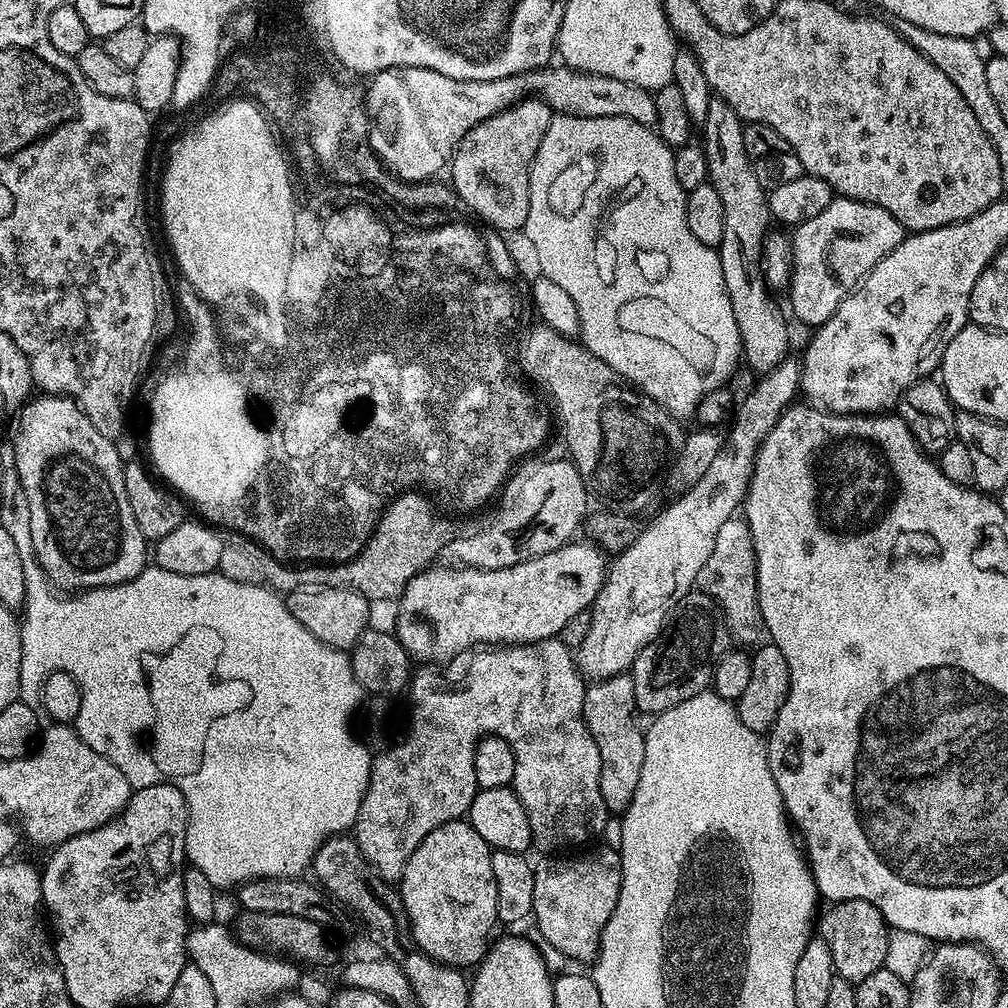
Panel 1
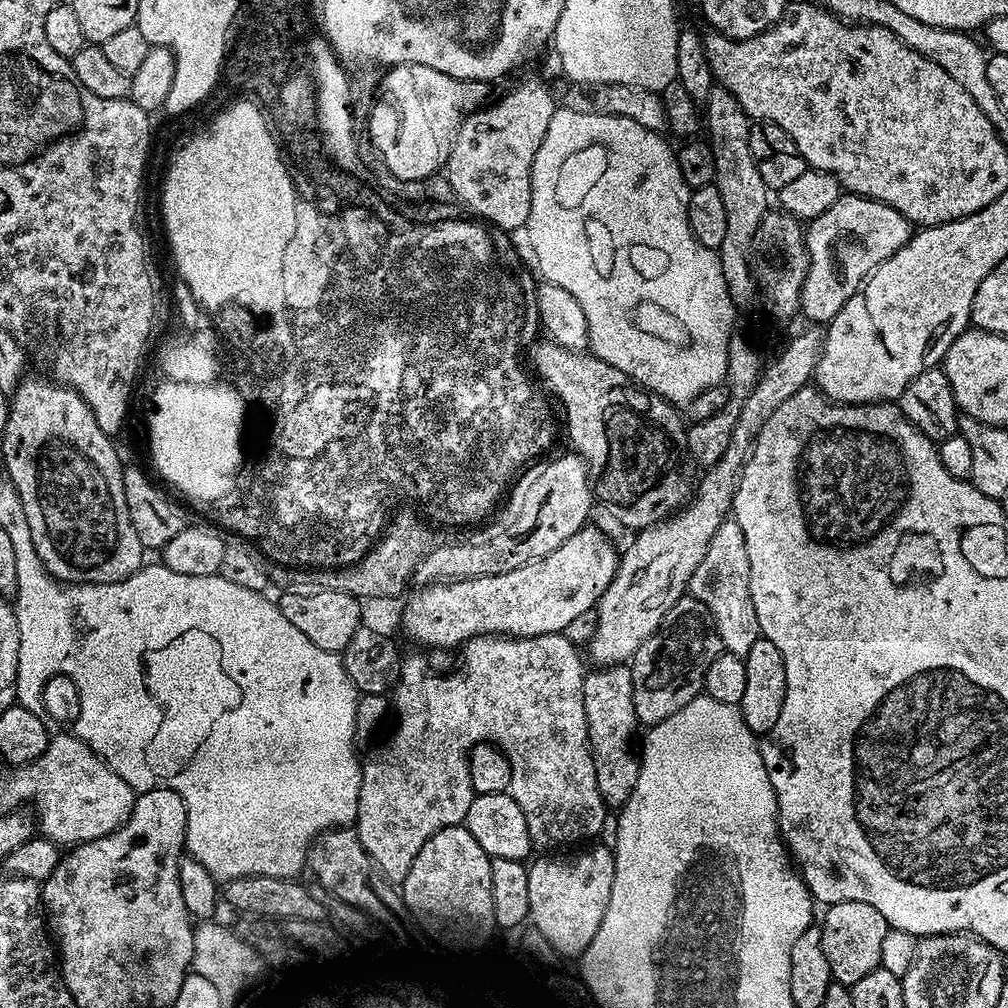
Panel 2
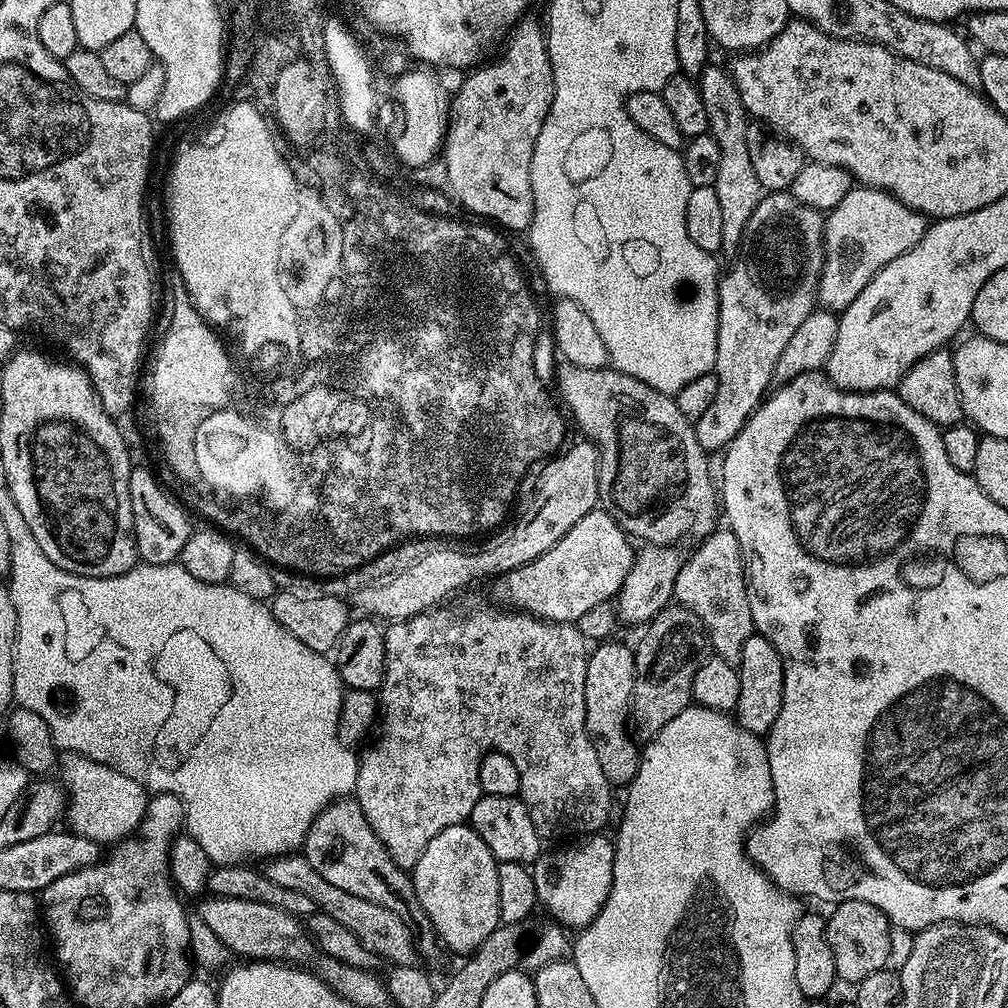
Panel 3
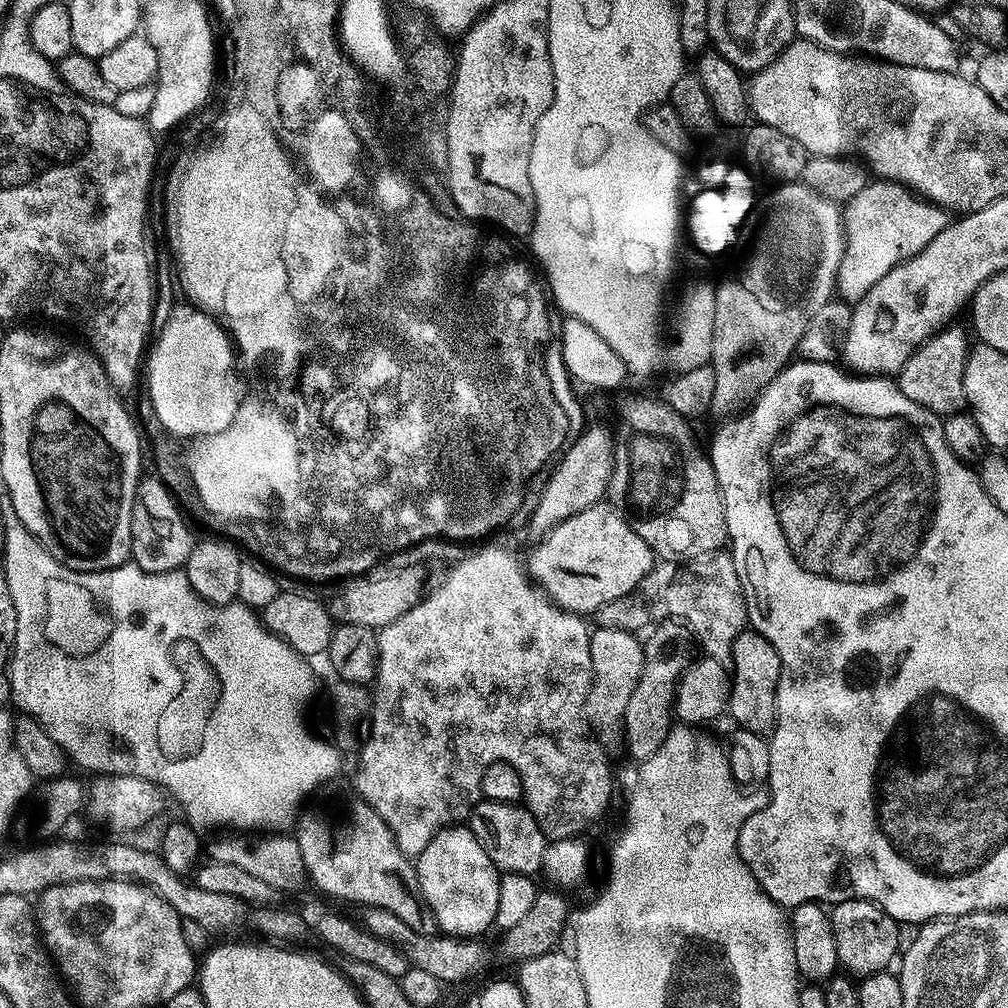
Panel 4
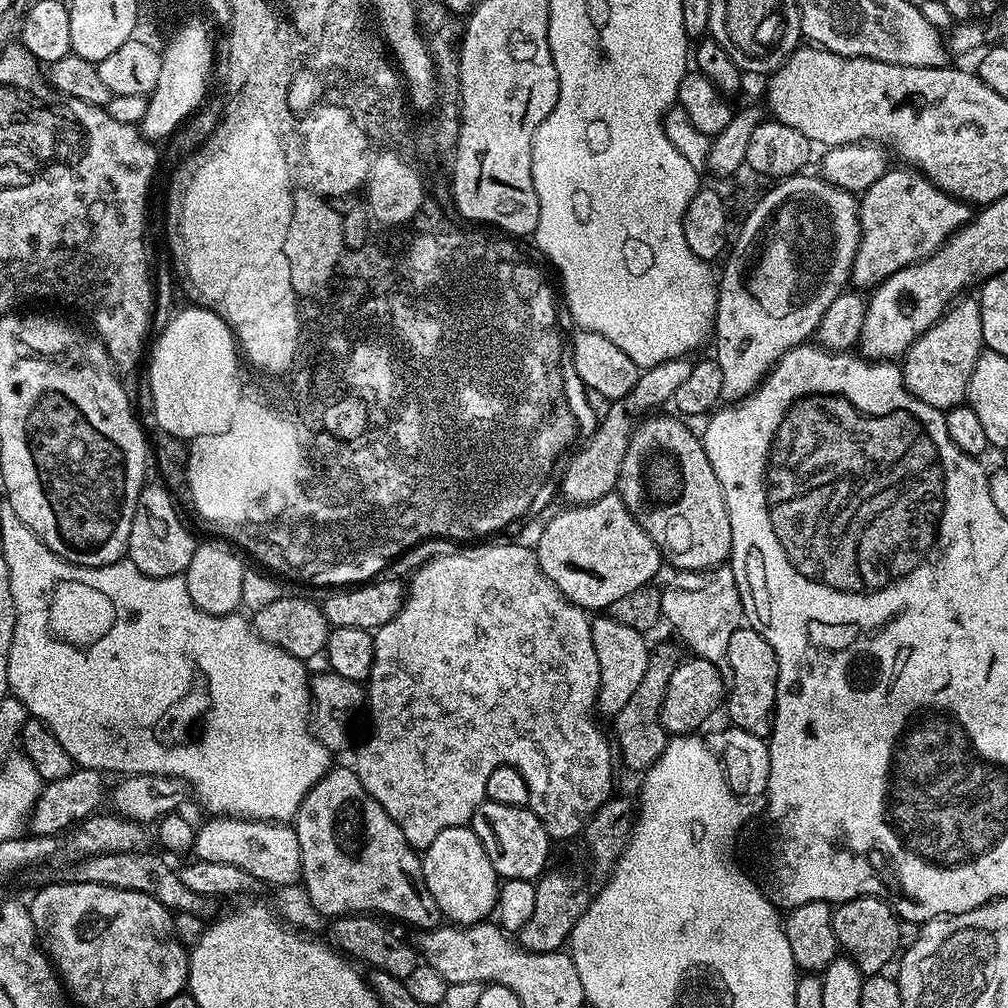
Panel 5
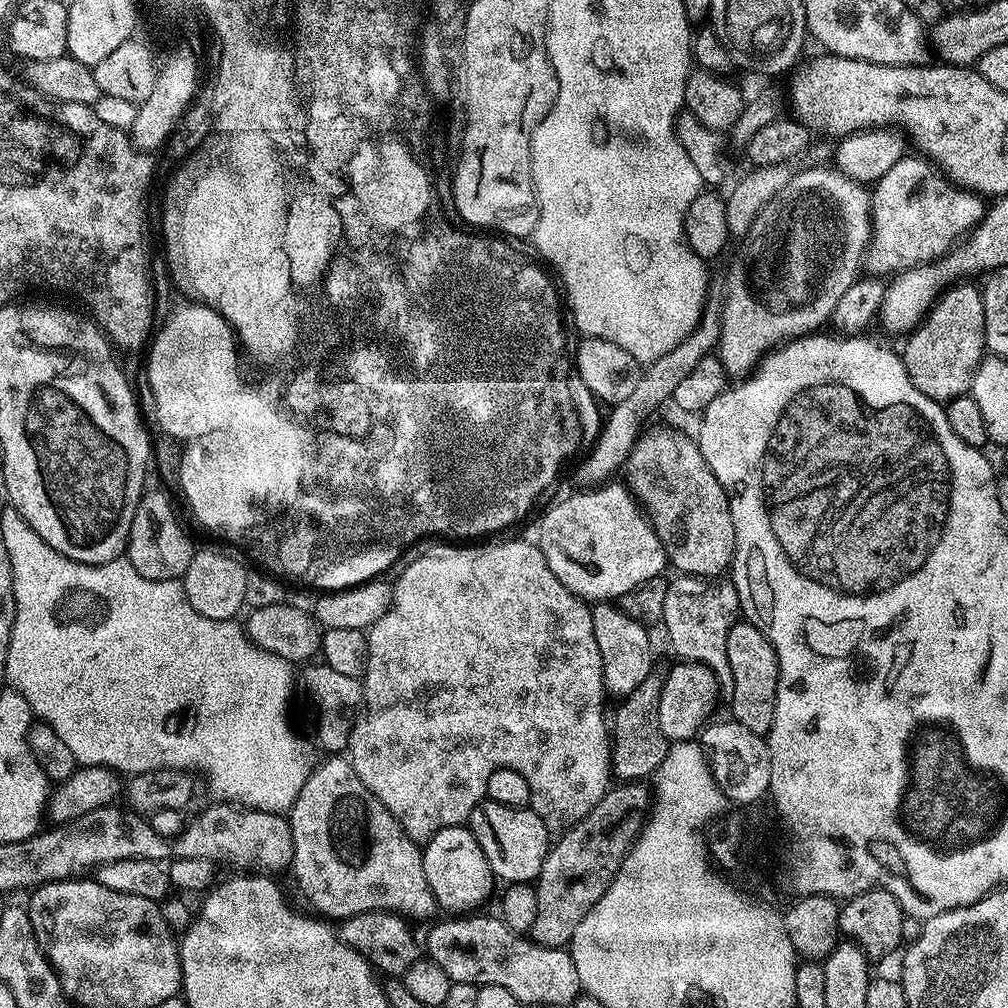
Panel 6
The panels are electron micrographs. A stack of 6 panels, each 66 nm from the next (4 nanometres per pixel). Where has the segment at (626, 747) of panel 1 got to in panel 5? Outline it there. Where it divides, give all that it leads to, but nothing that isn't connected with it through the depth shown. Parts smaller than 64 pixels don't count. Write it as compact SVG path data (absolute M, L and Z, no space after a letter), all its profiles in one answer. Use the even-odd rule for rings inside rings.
M609 614L597 615L592 620L592 637L594 638L594 654L598 654L598 670L600 671L600 689L596 695L596 708L608 718L615 718L630 702L630 694L638 690L638 682L642 682L642 674L646 674L646 666L650 655L650 647L644 641L645 633L623 625Z

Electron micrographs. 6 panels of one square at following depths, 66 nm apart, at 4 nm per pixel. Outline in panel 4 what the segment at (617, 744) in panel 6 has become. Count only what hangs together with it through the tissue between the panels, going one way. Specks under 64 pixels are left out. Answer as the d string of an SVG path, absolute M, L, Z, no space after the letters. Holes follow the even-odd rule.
M668 618L665 624L651 629L652 637L643 641L644 661L642 662L642 678L638 678L638 686L634 686L634 694L630 694L630 702L626 702L624 715L624 743L626 752L643 762L662 746L674 724L674 701L676 687L684 676L684 671L691 666L694 653L694 633L687 623Z

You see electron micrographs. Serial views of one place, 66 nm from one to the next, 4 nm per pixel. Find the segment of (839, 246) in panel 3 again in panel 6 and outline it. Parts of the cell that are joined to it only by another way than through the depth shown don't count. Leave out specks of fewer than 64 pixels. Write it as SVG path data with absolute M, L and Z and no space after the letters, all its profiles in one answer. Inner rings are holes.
M906 154L894 162L883 178L875 181L871 191L872 238L866 264L880 276L886 272L899 274L907 268L939 260L985 218L986 204L977 193L953 183L930 159L912 155Z

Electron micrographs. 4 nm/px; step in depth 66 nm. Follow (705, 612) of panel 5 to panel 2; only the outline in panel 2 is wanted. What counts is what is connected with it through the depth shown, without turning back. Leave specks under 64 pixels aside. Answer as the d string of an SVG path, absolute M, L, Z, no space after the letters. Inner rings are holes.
M725 518L718 530L714 530L714 538L710 538L706 558L698 562L698 570L694 570L690 578L688 592L704 604L707 615L716 626L716 632L722 638L725 652L745 657L750 646L762 639L758 614L754 614L752 601L750 554L746 548L742 526L738 526L735 518Z

